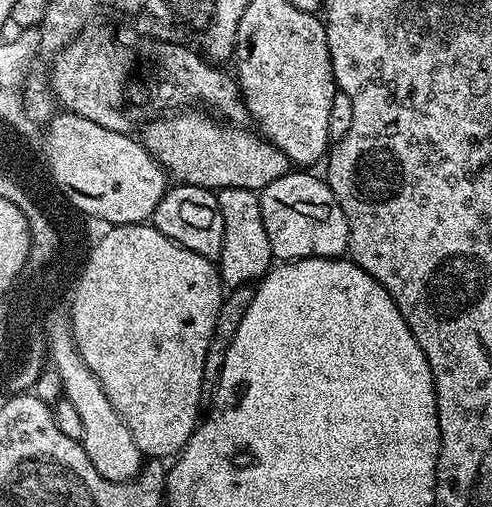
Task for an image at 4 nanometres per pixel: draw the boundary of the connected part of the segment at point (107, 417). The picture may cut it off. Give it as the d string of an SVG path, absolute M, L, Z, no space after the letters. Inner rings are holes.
M53 317L47 326L47 353L51 358L52 368L59 371L59 379L63 379L65 388L64 400L75 403L83 422L83 439L81 446L87 451L87 459L91 459L91 467L103 475L103 479L112 481L131 481L143 468L143 454L131 439L131 431L127 431L127 423L111 407L111 399L103 395L103 387L99 379L83 363L81 352L73 341L73 330L70 322L61 317ZM53 357L53 361L52 361Z

